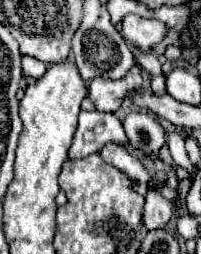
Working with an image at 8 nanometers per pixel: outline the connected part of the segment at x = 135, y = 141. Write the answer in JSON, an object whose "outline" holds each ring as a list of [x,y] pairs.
{"outline":[[[128,114],[122,126],[128,136],[128,146],[144,152],[148,158],[158,156],[160,148],[166,144],[166,132],[152,114]]]}

